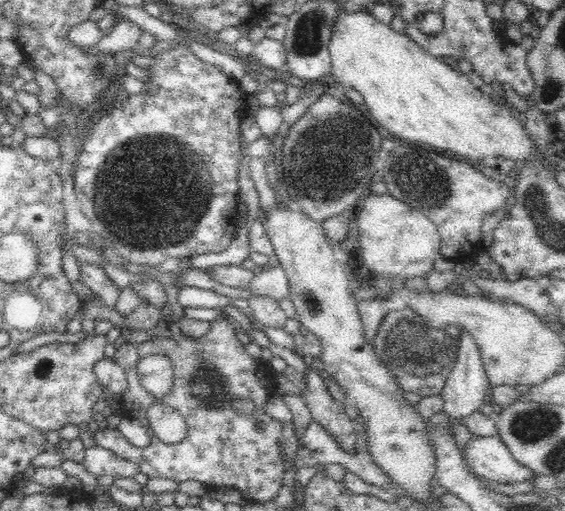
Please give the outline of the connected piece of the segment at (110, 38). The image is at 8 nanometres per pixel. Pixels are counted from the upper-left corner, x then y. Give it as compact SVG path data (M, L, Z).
M117 20L111 28L109 35L105 35L101 41L97 42L87 52L97 54L98 52L114 54L117 52L126 52L136 48L143 31L128 20Z

